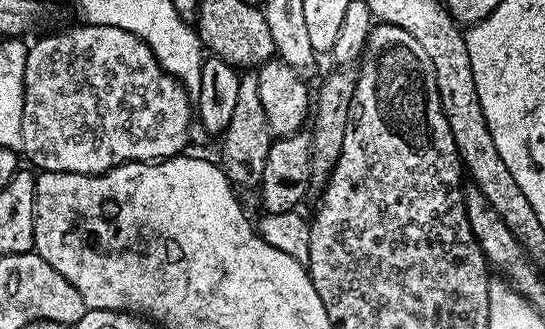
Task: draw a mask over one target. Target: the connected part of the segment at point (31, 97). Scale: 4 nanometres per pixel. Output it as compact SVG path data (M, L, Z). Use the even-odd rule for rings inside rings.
M80 23L74 29L65 29L62 33L53 33L33 46L28 46L25 59L25 98L23 99L23 143L21 149L29 156L28 164L46 173L105 173L127 161L160 161L167 157L178 156L189 141L189 120L195 117L191 108L191 97L177 78L166 73L165 68L155 59L151 47L143 43L131 31L123 31L110 25L91 25Z

